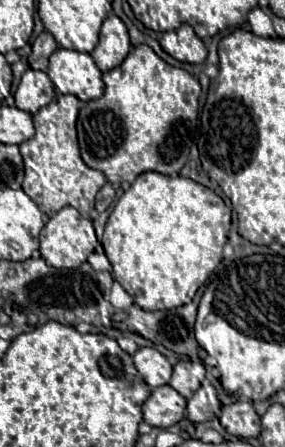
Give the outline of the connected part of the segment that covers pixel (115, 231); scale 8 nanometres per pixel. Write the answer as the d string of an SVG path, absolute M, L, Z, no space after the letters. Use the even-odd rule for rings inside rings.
M146 171L136 177L130 189L114 205L104 229L102 245L112 263L114 279L128 291L136 305L146 311L156 311L174 309L192 301L198 287L206 283L222 261L222 247L228 241L228 231L230 209L212 189L188 177L166 177L162 173Z

